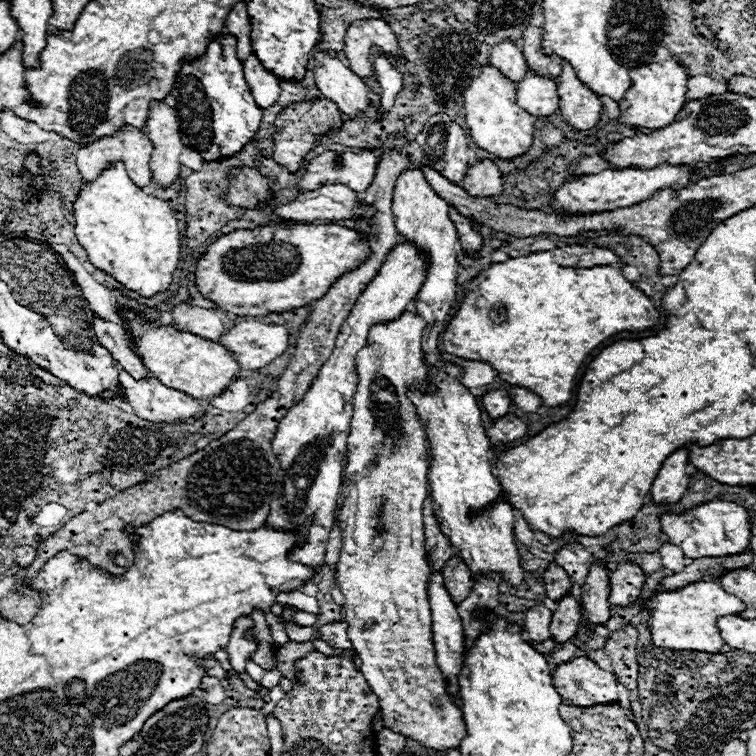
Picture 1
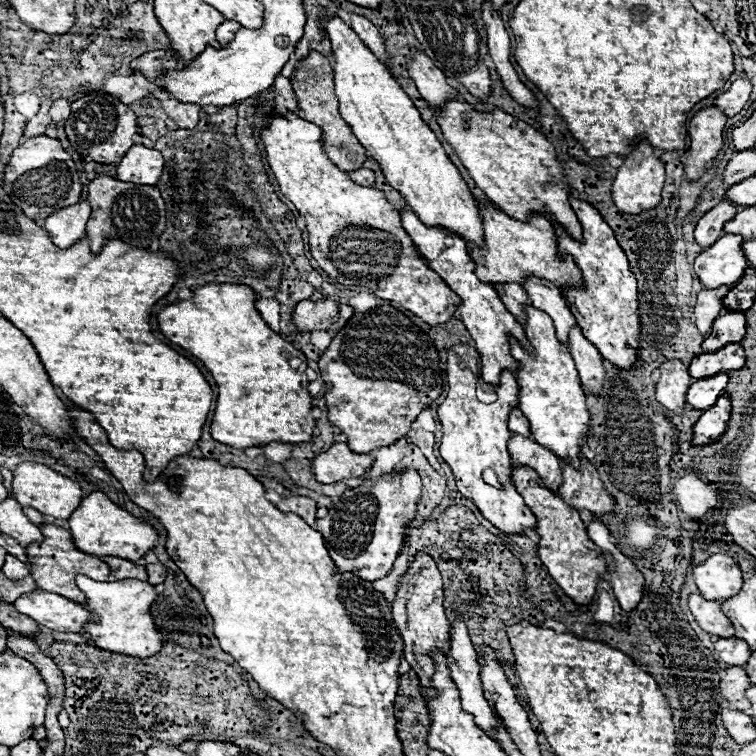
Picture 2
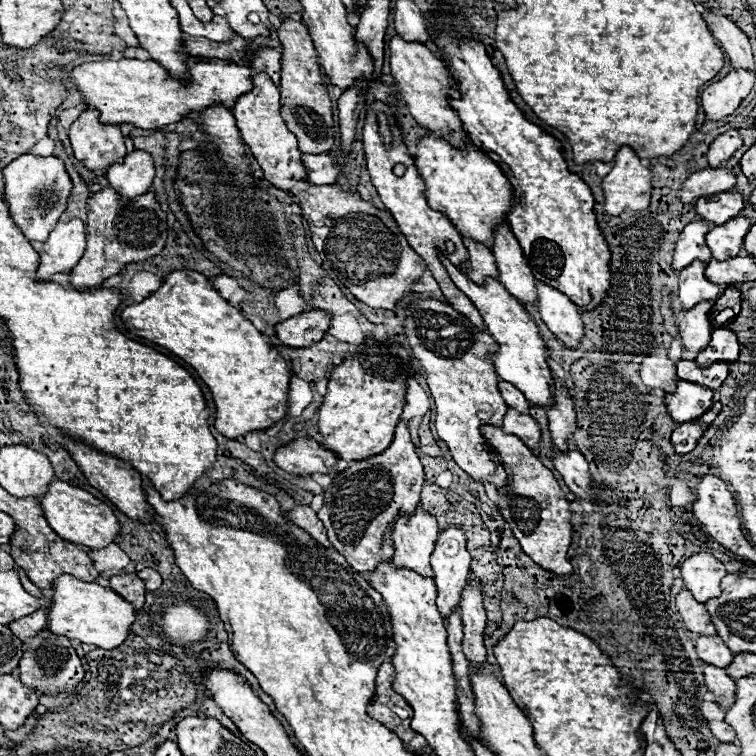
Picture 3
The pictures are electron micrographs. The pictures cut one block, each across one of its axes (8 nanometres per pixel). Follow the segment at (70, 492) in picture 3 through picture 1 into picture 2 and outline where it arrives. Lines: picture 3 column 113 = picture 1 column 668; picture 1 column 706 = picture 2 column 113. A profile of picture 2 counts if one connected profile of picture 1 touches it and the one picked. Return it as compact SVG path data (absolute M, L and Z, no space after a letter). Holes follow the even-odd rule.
M104 492L88 494L82 500L80 508L70 516L68 524L76 548L94 556L116 556L116 558L128 558L136 562L144 558L148 552L152 552L158 544L158 532L154 526L132 516L124 508L116 506Z

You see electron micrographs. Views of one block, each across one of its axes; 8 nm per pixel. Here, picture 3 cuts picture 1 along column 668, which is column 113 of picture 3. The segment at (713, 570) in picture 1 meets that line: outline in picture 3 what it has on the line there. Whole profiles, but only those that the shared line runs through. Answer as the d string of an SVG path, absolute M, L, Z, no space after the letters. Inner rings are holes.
M120 574L110 578L110 588L120 594L124 600L128 600L136 610L142 610L144 606L144 582L136 574Z

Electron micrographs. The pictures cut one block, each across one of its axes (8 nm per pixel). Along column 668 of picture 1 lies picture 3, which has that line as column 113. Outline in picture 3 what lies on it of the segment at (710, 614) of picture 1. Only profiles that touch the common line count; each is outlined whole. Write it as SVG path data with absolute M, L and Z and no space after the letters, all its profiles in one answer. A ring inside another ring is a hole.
M62 574L62 578L56 580L52 600L54 604L48 612L48 630L70 640L80 640L82 644L94 644L104 650L118 648L128 638L128 632L138 616L134 606L114 590L104 588L98 582L82 582L70 574Z

